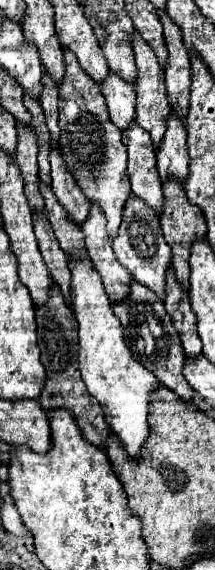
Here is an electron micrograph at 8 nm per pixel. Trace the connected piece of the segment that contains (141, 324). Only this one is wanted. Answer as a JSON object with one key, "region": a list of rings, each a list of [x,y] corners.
{"region":[[[135,279],[129,283],[129,295],[121,301],[113,303],[113,311],[117,319],[121,321],[125,343],[131,349],[133,359],[137,359],[145,369],[149,369],[165,387],[169,387],[173,393],[177,393],[185,403],[193,401],[193,389],[185,381],[181,369],[185,361],[181,339],[173,327],[171,317],[167,315],[163,301],[153,295],[153,291]]]}

